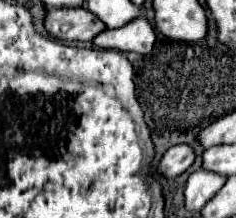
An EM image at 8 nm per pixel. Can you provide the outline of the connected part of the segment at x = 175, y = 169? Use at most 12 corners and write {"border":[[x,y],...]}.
{"border":[[191,145],[171,147],[161,163],[159,173],[177,177],[195,161]]}

